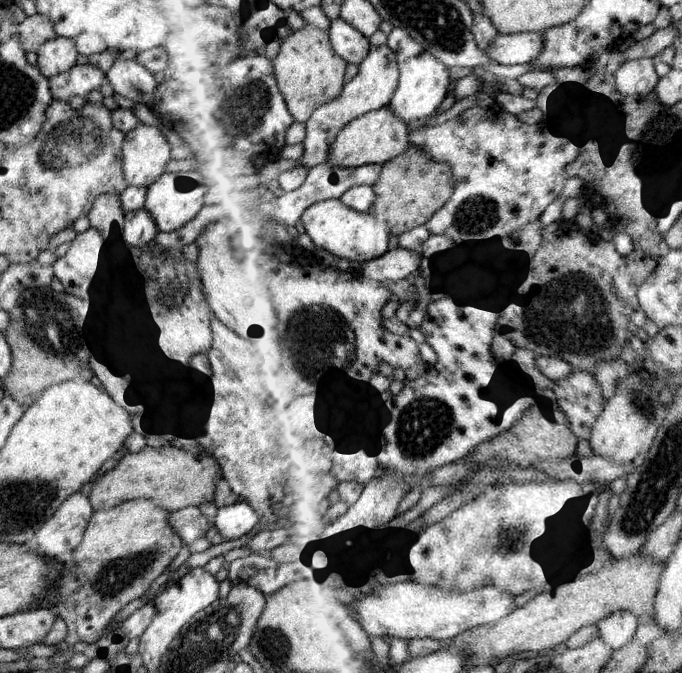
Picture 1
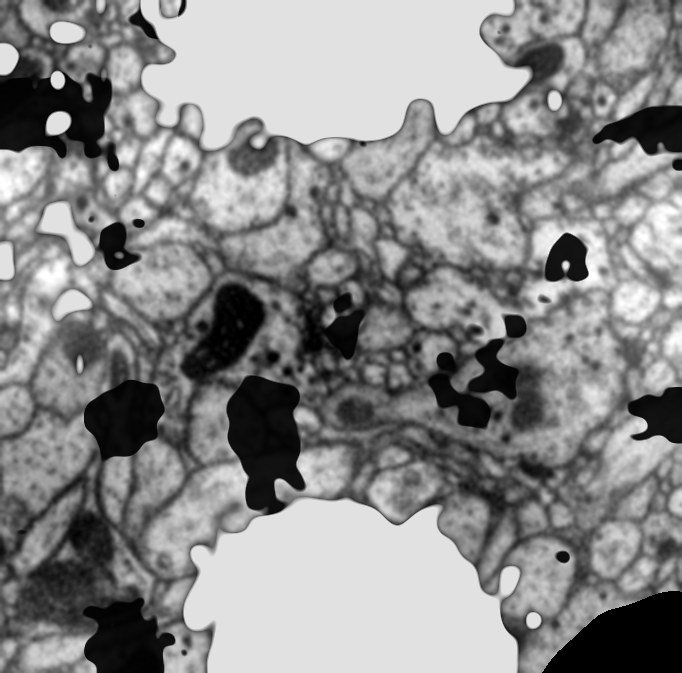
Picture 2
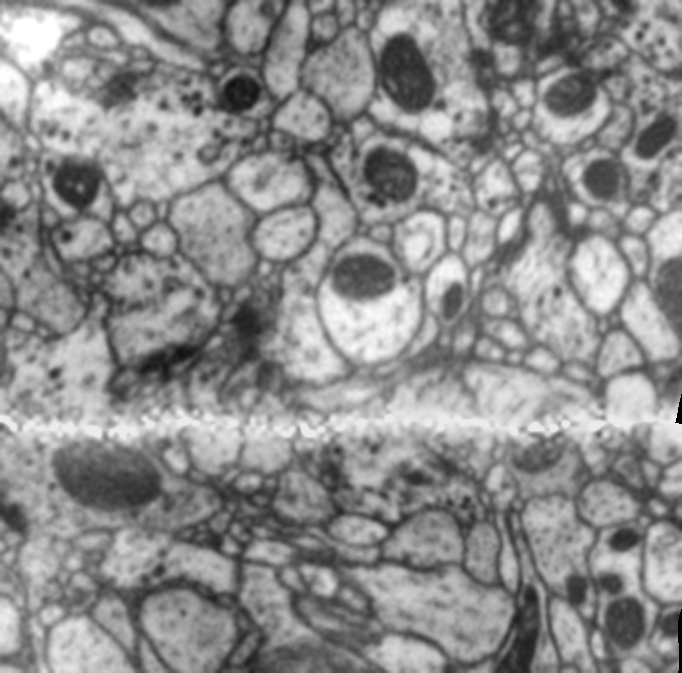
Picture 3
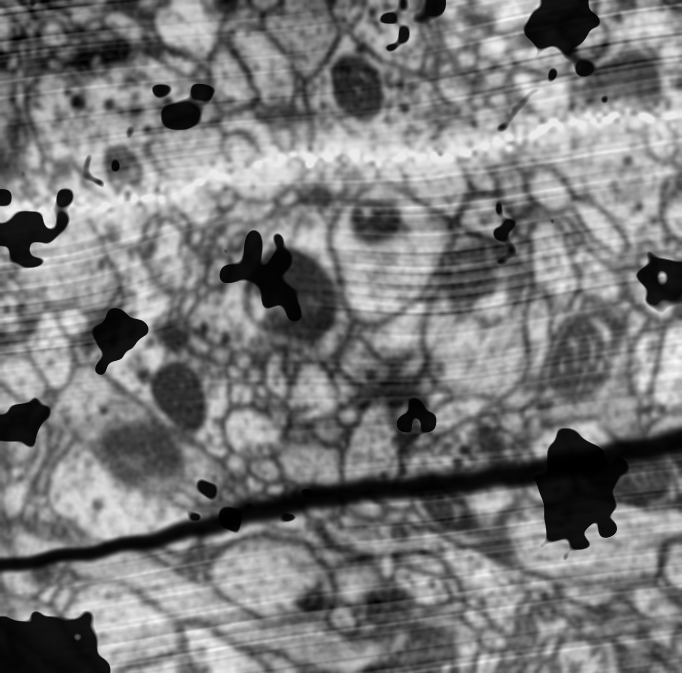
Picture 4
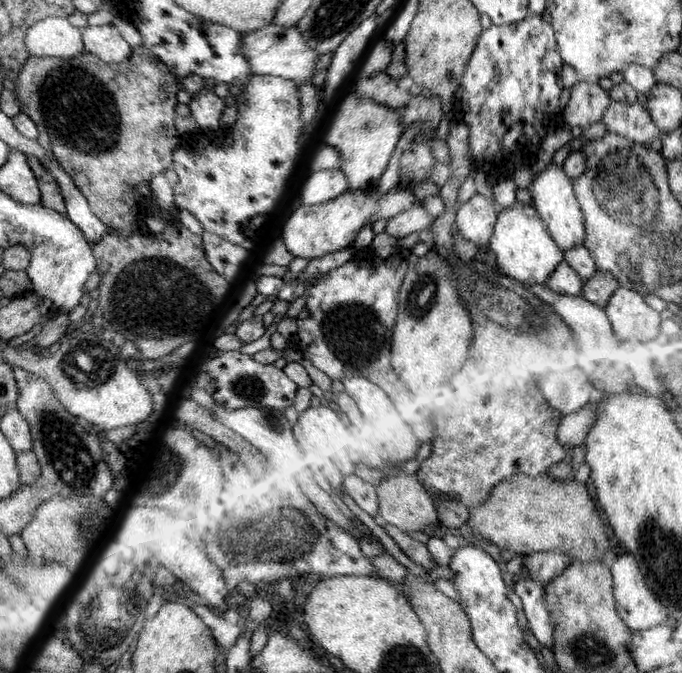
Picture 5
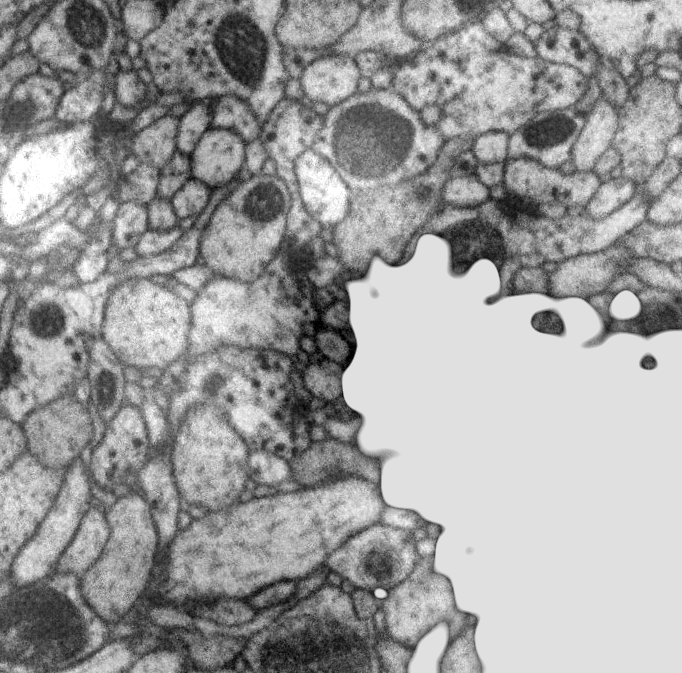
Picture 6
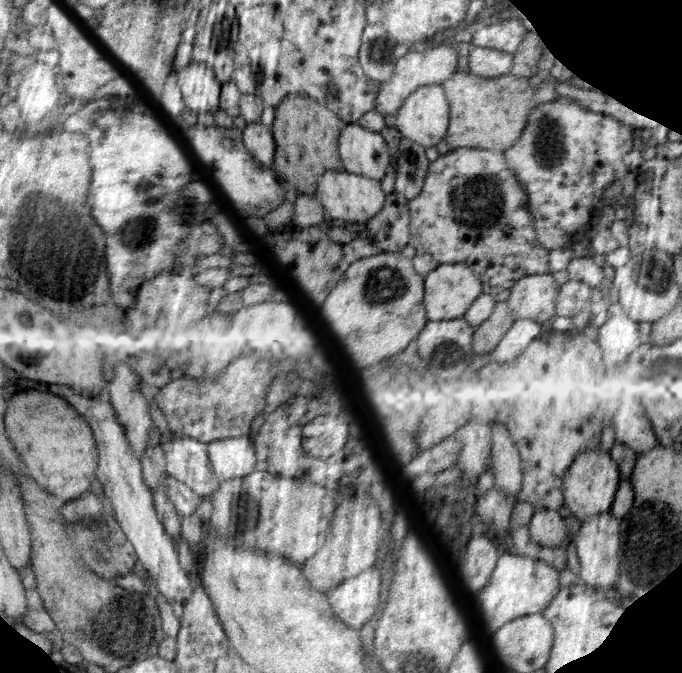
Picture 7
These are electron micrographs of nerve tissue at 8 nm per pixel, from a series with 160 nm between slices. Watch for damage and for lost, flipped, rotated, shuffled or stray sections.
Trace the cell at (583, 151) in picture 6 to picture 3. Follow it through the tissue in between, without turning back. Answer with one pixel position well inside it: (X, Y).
(12, 92)

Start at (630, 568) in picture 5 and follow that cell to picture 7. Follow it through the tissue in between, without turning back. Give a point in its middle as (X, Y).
(354, 601)

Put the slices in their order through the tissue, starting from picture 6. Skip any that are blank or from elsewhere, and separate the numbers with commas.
6, 2, 3, 7, 4, 1, 5

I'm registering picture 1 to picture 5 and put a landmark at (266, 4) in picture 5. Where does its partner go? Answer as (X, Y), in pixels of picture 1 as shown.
(502, 1)

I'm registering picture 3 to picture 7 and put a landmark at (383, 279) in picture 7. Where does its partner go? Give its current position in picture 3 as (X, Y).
(356, 275)

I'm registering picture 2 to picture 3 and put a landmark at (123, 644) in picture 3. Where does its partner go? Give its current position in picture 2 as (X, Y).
(504, 554)

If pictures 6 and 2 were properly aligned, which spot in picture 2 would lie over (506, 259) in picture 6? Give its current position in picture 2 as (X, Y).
(507, 187)

